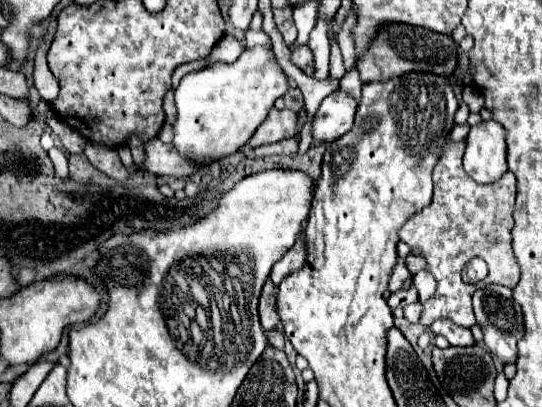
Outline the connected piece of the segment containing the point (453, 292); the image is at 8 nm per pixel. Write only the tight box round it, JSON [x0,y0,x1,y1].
[400,139,520,327]

